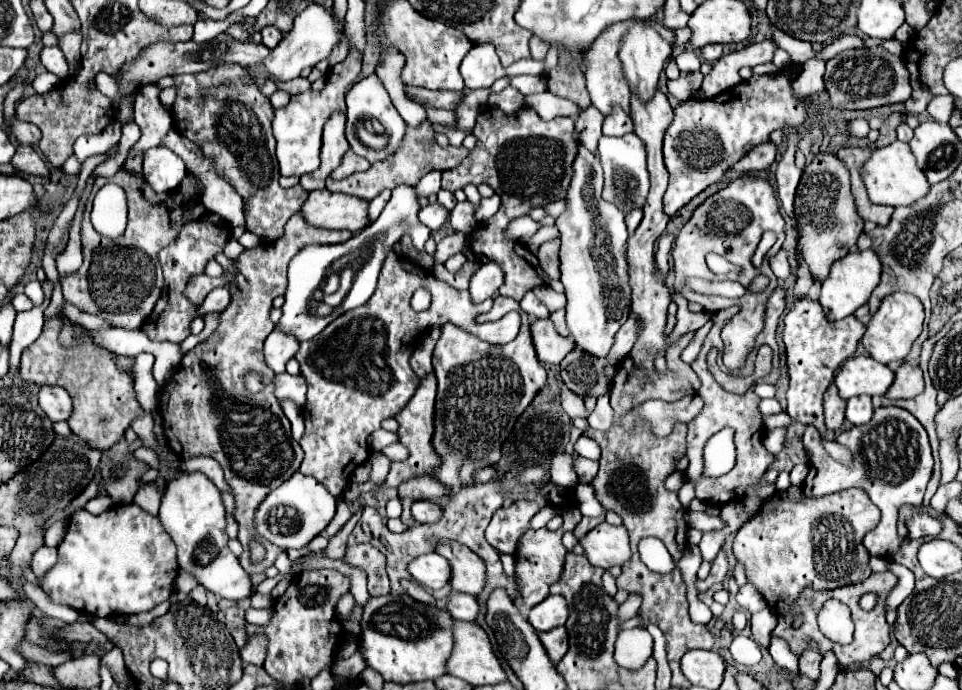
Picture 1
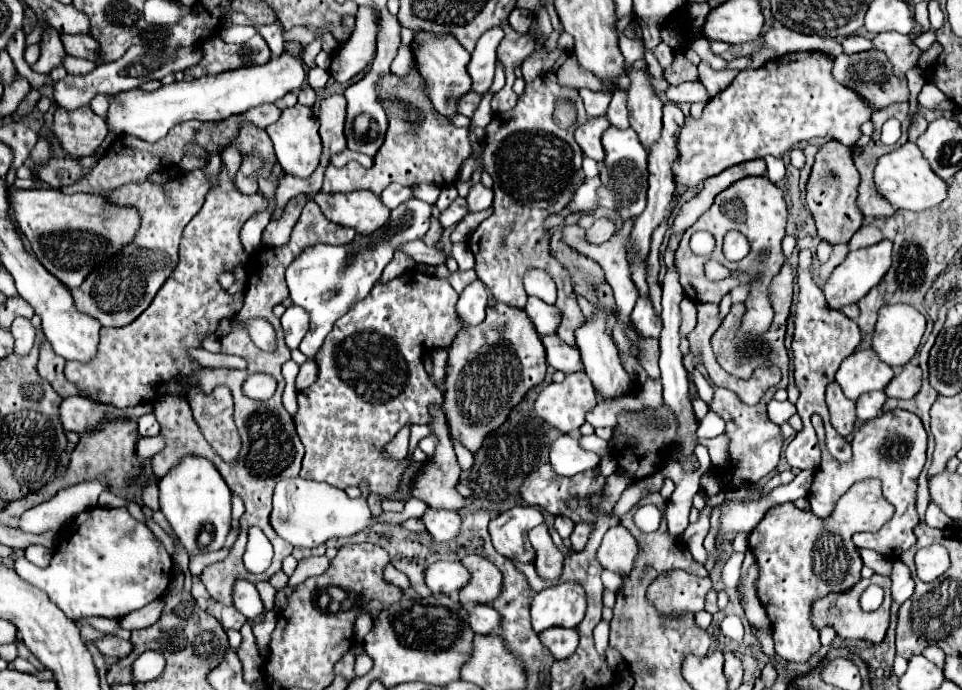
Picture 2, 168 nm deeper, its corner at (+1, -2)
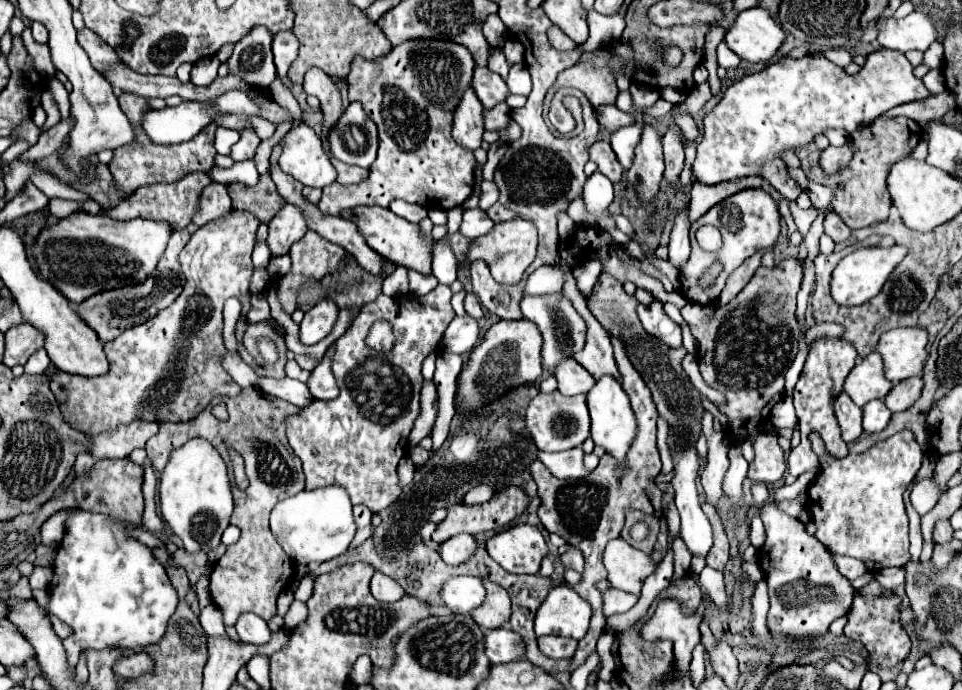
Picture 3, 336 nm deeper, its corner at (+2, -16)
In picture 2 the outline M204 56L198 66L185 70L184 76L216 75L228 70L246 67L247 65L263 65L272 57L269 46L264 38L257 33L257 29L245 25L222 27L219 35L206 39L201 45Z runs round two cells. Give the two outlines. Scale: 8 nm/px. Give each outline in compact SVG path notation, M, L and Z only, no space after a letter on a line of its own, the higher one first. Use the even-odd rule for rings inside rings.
M233 25L231 27L222 27L220 37L225 43L245 44L250 38L257 34L257 29L245 25Z
M259 33L245 44L225 43L220 35L201 45L204 56L198 66L185 70L184 76L216 75L228 70L246 67L247 65L263 65L272 57L269 46Z

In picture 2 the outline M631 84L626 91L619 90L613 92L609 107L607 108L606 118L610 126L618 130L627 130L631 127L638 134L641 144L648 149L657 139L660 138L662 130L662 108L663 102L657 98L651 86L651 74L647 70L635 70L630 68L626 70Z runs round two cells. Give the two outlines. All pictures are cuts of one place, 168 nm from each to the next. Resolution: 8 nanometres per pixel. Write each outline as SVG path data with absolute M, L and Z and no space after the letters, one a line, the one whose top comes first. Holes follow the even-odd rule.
M629 67L626 72L631 81L626 90L630 127L638 134L645 149L648 149L660 138L664 104L653 92L651 74L647 70L635 70Z
M617 89L613 92L606 118L609 120L610 126L618 128L618 130L627 130L630 127L626 103L626 91Z

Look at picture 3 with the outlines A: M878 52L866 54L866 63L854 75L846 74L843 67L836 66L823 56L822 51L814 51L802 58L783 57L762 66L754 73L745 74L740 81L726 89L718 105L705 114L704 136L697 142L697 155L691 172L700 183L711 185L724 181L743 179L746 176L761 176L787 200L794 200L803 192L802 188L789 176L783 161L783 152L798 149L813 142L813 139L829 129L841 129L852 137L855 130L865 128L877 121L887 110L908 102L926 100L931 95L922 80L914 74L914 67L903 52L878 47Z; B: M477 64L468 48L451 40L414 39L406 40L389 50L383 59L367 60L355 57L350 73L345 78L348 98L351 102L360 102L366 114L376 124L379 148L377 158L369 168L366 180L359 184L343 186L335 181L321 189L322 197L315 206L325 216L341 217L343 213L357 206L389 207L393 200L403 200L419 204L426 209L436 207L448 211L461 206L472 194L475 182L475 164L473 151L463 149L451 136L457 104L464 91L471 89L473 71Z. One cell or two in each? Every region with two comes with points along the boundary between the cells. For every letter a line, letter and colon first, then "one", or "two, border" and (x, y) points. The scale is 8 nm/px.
A: one
B: one

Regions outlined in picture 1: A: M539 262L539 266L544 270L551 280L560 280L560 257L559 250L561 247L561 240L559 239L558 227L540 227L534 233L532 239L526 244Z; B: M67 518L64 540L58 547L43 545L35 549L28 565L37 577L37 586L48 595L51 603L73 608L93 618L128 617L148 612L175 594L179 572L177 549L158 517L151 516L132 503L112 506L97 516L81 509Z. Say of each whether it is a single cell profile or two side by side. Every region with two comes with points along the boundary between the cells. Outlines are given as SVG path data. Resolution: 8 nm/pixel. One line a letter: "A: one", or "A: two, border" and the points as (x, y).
A: two, border (558, 239), (545, 241), (537, 249), (536, 253)
B: two, border (57, 547), (56, 561), (41, 576), (37, 577)

